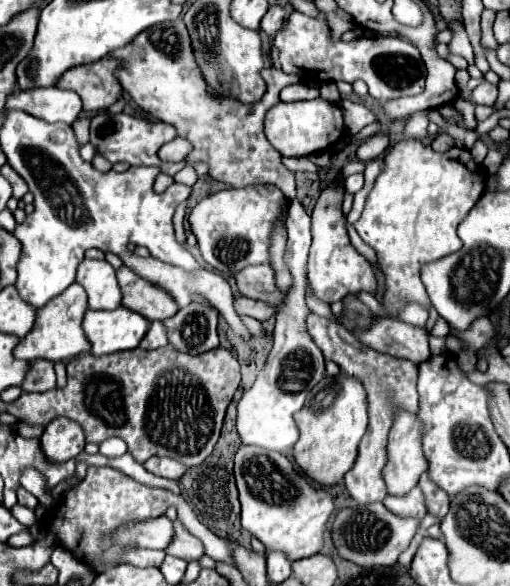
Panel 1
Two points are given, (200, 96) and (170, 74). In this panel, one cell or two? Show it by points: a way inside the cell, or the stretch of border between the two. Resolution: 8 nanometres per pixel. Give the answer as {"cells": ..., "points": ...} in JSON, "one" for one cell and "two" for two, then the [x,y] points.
{"cells":"one","points":[[184,86]]}

